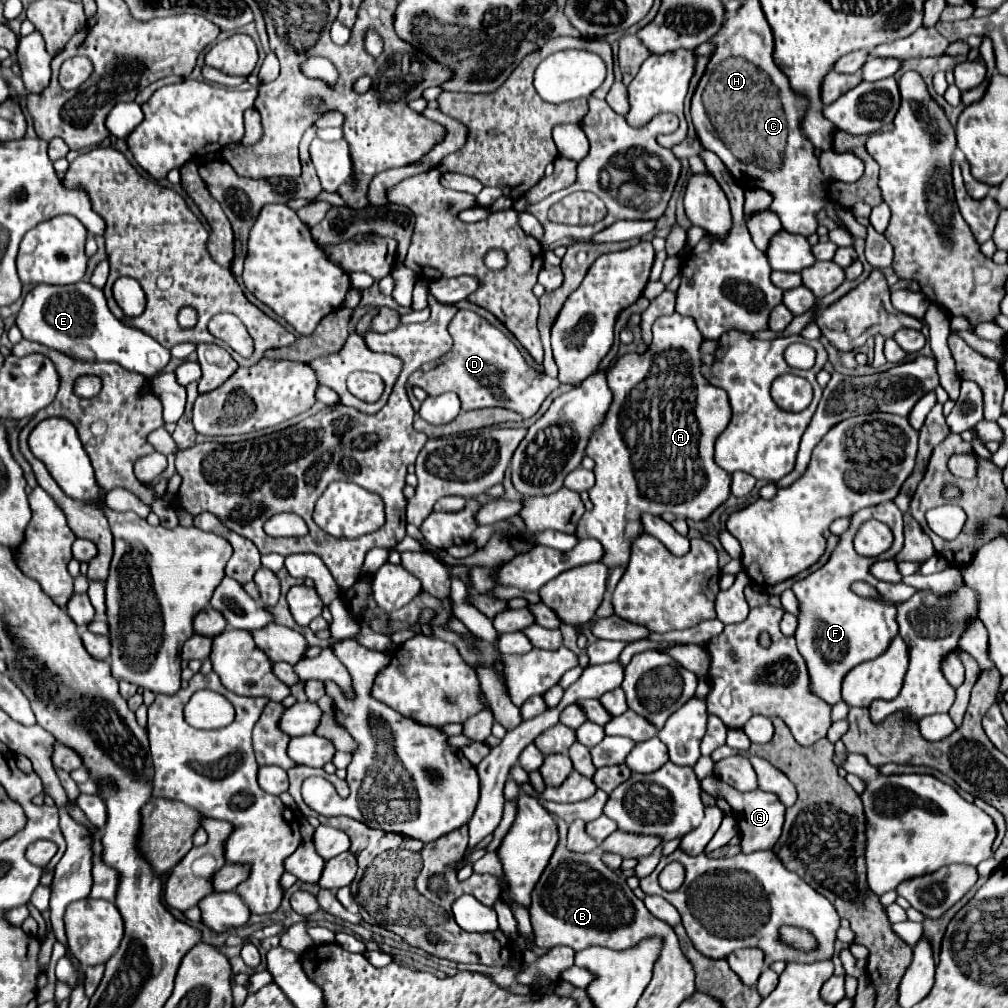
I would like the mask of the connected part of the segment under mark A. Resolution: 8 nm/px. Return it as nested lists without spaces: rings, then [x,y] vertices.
[[[677,313],[659,317],[653,323],[653,347],[637,355],[635,363],[621,363],[621,357],[607,369],[607,385],[613,401],[605,419],[591,431],[585,453],[595,461],[595,485],[589,491],[593,503],[591,513],[585,513],[577,525],[577,539],[597,539],[603,545],[601,563],[607,569],[625,567],[629,561],[629,547],[635,537],[643,533],[641,513],[661,515],[665,511],[689,517],[693,521],[707,519],[729,497],[729,475],[715,467],[713,443],[731,419],[727,393],[711,387],[701,375],[699,345],[703,337],[693,319]]]

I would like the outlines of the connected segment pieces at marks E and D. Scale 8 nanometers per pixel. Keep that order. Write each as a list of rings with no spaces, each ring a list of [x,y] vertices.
[[[87,281],[59,287],[35,285],[23,301],[17,315],[17,327],[25,339],[43,343],[67,355],[73,355],[75,345],[87,345],[95,353],[97,361],[113,361],[145,377],[161,373],[171,359],[169,349],[161,347],[153,337],[131,327],[123,327],[123,323],[119,323],[119,319],[115,319],[115,315],[109,311],[103,291]]]
[[[457,311],[447,329],[453,337],[451,353],[411,373],[407,381],[409,387],[421,387],[429,395],[453,391],[459,395],[463,411],[481,407],[505,407],[521,413],[523,419],[529,419],[537,413],[545,397],[559,385],[559,379],[551,379],[545,373],[541,377],[537,365],[525,363],[515,341],[505,337],[477,313]]]

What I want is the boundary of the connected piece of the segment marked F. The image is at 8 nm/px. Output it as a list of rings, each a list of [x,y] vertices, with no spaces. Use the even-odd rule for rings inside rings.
[[[893,501],[861,509],[851,517],[851,527],[841,535],[841,541],[835,547],[831,559],[821,569],[813,571],[807,579],[801,579],[793,585],[793,593],[801,601],[801,613],[797,617],[799,627],[797,627],[797,633],[795,633],[797,649],[803,655],[807,669],[809,669],[811,693],[817,695],[819,699],[823,699],[829,705],[835,705],[837,701],[841,701],[843,675],[851,667],[883,655],[883,651],[887,651],[887,647],[891,645],[891,641],[897,635],[895,603],[909,599],[915,593],[915,589],[905,585],[905,583],[893,585],[893,583],[877,581],[869,573],[869,565],[875,563],[877,559],[893,557],[895,553],[901,551],[901,547],[903,547],[903,517],[901,517],[901,511],[897,509],[897,505]],[[869,519],[877,519],[881,523],[887,523],[889,529],[893,531],[891,549],[885,551],[881,557],[873,557],[873,559],[861,557],[853,549],[855,533]],[[853,581],[865,581],[865,583],[873,585],[883,595],[885,601],[869,601],[869,599],[857,597],[849,589]]]

